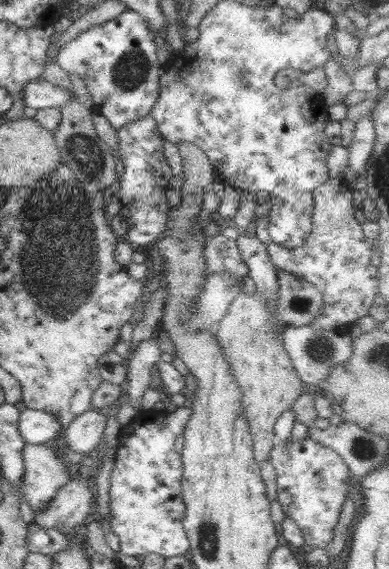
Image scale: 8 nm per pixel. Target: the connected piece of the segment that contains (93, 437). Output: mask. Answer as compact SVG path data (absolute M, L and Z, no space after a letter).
M96 408L76 416L76 419L64 430L66 446L86 456L102 442L106 423L107 417L97 412Z

